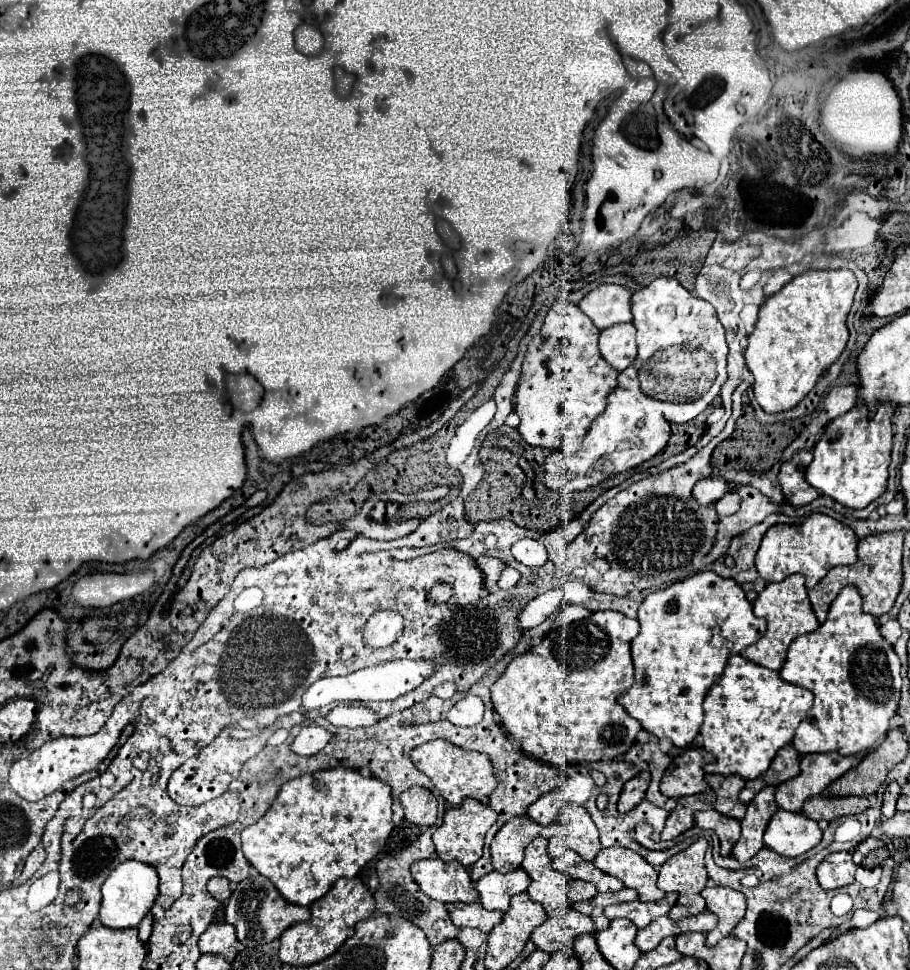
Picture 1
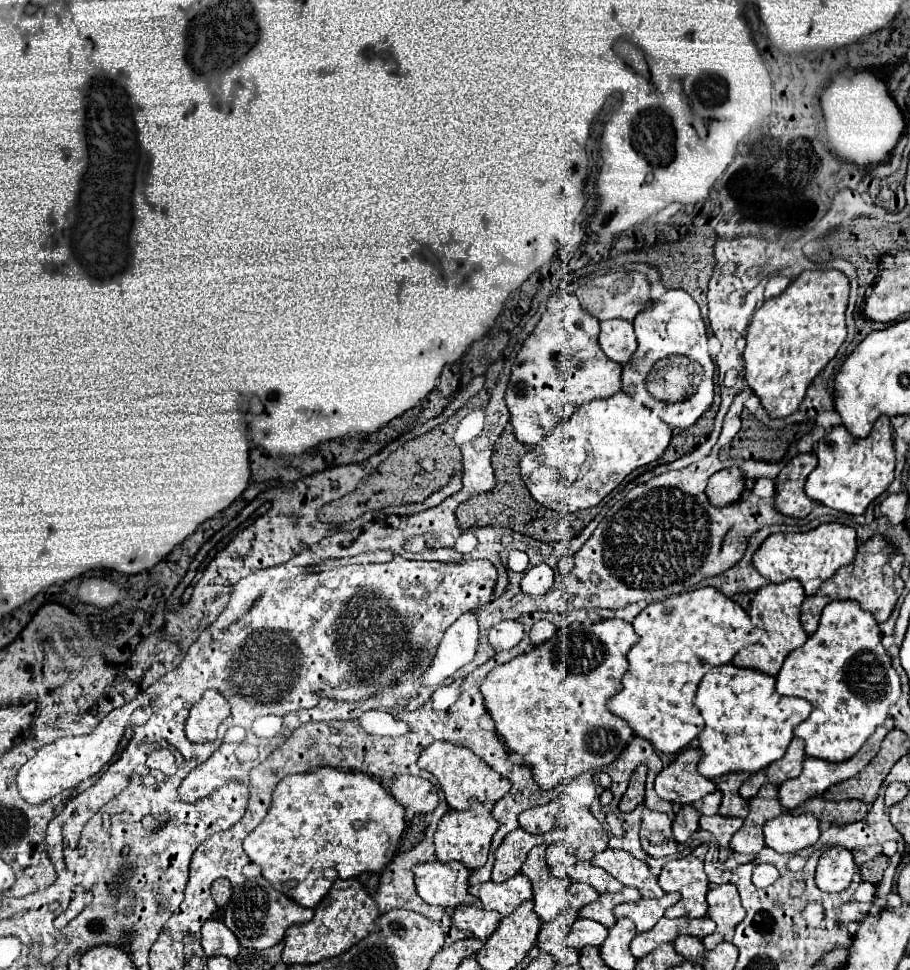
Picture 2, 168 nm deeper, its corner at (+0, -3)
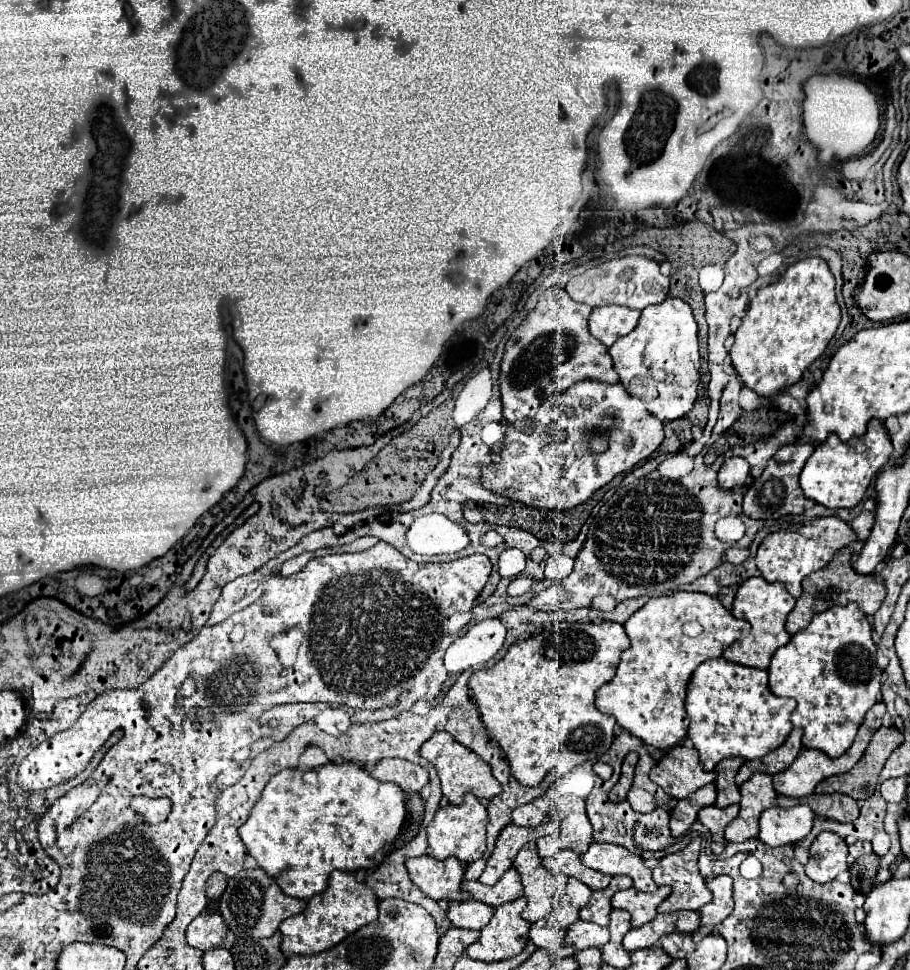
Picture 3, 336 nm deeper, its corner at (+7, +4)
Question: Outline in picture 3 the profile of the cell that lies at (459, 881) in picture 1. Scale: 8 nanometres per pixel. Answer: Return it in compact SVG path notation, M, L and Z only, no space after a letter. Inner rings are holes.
M423 855L405 861L411 881L431 899L439 901L467 901L471 895L461 891L463 865L457 857L439 861L435 857Z

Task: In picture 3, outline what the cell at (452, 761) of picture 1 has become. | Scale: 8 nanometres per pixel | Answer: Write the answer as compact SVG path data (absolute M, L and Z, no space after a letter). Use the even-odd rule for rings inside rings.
M435 733L423 747L421 747L421 757L425 757L429 763L435 765L439 779L441 779L441 789L443 795L449 799L451 805L459 805L465 797L465 793L473 793L479 799L493 799L501 793L499 781L493 777L491 767L479 759L473 751L457 743L449 733Z

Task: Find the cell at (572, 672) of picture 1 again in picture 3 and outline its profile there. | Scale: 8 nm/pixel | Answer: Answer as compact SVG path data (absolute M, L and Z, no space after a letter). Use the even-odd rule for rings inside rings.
M603 621L603 623L557 623L551 629L541 631L529 639L513 643L505 657L489 667L479 669L469 679L469 689L479 705L483 725L497 739L501 751L507 757L511 775L527 787L537 787L541 779L567 755L571 759L571 769L585 761L597 761L613 743L615 719L603 715L595 705L595 691L609 683L617 671L621 653L629 647L623 625Z

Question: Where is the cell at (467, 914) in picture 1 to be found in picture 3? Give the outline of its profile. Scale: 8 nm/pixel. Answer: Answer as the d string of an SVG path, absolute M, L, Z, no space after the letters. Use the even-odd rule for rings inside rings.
M453 901L449 903L447 909L447 919L451 921L453 927L461 927L461 929L483 929L489 919L493 917L495 907L485 905L481 901Z

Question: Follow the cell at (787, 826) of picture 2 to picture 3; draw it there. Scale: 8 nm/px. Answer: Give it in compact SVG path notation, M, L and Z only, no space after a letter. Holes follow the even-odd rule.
M807 805L789 809L769 807L759 819L759 839L769 847L783 847L805 839L813 829L813 811Z

